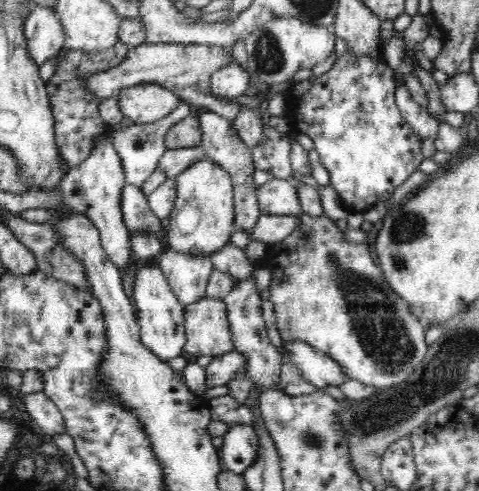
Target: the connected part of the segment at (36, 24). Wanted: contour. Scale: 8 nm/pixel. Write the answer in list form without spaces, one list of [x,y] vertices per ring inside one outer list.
[[[36,5],[26,16],[23,29],[27,54],[38,66],[65,49],[65,34],[54,7]]]

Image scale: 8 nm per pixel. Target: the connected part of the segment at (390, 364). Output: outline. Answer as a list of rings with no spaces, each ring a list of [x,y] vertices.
[[[302,213],[298,218],[300,218],[298,228],[294,229],[290,236],[276,241],[275,243],[268,244],[265,256],[256,262],[259,267],[268,268],[272,275],[272,281],[269,286],[269,299],[272,301],[272,304],[274,304],[277,329],[279,330],[282,340],[299,340],[300,342],[305,342],[312,346],[312,348],[315,348],[316,350],[328,353],[334,361],[338,362],[338,365],[344,367],[344,373],[348,375],[348,378],[359,380],[366,385],[380,388],[404,382],[426,356],[429,345],[424,339],[424,334],[427,325],[424,324],[423,320],[418,320],[418,317],[410,313],[408,301],[398,297],[398,294],[395,294],[395,291],[389,286],[389,283],[386,282],[382,269],[378,267],[376,260],[372,258],[372,252],[370,252],[368,244],[350,243],[349,241],[346,241],[346,238],[344,238],[344,232],[338,229],[337,223],[328,218],[328,216],[324,215],[320,216],[320,218],[313,218],[308,214]]]

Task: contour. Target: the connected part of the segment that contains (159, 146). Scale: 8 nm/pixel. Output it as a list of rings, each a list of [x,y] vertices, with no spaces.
[[[180,100],[178,106],[173,111],[170,111],[170,114],[157,121],[130,126],[120,124],[109,128],[108,138],[122,161],[125,182],[127,184],[138,187],[138,189],[145,186],[146,180],[149,180],[149,177],[157,171],[162,156],[168,150],[165,143],[166,132],[174,124],[191,114],[193,112],[190,110],[190,103]]]

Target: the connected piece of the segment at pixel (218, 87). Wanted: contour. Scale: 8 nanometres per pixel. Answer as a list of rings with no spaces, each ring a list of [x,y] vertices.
[[[234,60],[232,64],[212,72],[209,80],[210,90],[214,96],[220,96],[220,98],[232,99],[242,96],[250,86],[249,73]]]

